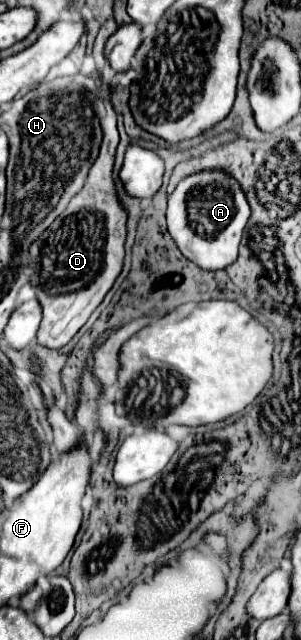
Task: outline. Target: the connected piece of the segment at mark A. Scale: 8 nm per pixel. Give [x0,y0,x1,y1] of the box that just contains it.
[167,171,251,271]

